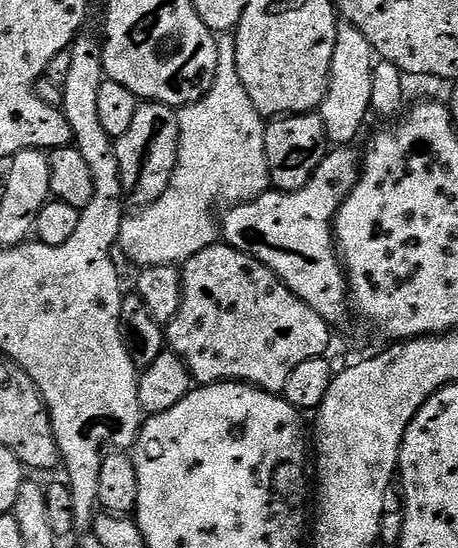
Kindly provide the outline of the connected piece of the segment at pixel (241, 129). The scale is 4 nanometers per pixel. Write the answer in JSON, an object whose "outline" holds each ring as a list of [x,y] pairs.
{"outline":[[[221,33],[217,37],[217,76],[205,98],[186,105],[179,111],[178,161],[171,174],[170,185],[146,207],[139,207],[125,217],[120,226],[117,247],[139,269],[152,266],[181,266],[200,250],[219,243],[220,220],[214,217],[214,207],[223,200],[226,206],[246,204],[271,191],[268,158],[264,154],[266,122],[252,104],[236,69],[235,38],[233,33]]]}

